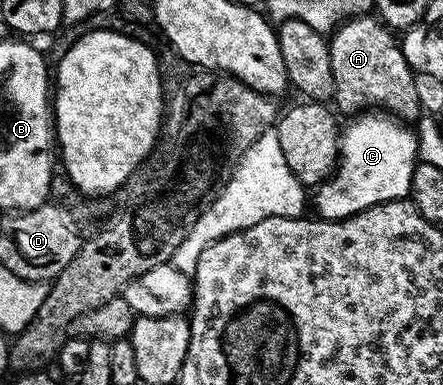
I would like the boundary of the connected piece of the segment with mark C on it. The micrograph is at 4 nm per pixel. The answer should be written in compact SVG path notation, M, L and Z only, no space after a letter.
M361 113L351 120L340 135L340 158L334 174L315 188L315 214L322 219L345 219L392 199L403 200L412 189L412 174L418 162L416 132L399 118L387 113Z

